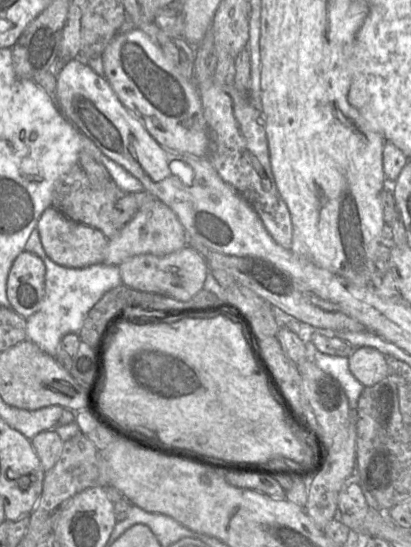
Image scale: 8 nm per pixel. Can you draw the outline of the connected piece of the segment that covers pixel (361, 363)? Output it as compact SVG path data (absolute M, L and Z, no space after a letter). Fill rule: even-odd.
M357 347L347 358L351 373L364 387L377 384L387 375L387 357L372 347Z

